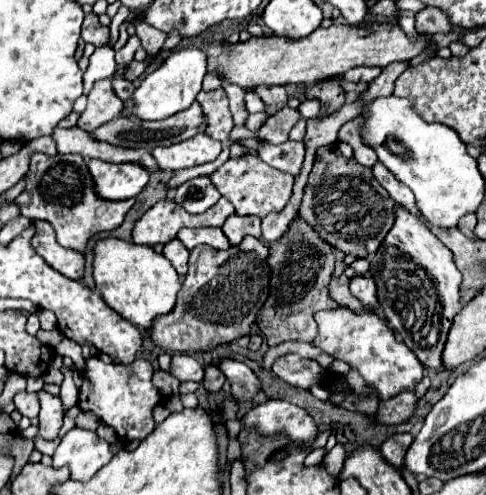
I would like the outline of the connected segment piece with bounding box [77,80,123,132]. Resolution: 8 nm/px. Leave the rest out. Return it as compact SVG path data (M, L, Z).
M99 80L91 88L87 96L87 108L81 114L77 126L85 132L93 132L95 128L107 124L109 120L117 118L123 110L123 102L115 96L113 86L109 80Z

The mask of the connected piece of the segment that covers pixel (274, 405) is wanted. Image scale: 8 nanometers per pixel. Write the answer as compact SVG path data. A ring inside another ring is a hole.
M269 400L247 412L241 422L247 428L257 428L261 434L285 432L293 442L311 444L317 426L313 418L299 406L287 400Z

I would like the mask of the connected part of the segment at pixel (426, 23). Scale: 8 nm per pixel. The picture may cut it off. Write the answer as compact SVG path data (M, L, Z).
M425 8L417 14L415 18L415 26L419 32L427 32L427 34L437 34L437 32L453 32L451 22L447 20L447 14L441 8Z

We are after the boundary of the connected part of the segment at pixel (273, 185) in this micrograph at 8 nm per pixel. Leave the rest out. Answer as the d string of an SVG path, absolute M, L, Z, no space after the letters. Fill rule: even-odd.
M245 154L241 158L229 158L209 178L213 186L219 190L219 194L235 206L235 214L239 216L265 218L269 212L283 210L287 200L291 198L291 188L293 188L293 174L273 168L253 154Z

